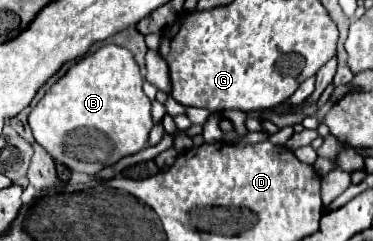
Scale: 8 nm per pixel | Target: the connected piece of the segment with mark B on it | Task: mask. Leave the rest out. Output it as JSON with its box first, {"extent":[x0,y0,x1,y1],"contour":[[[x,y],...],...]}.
{"extent":[28,44,154,176],"contour":[[[106,44],[98,48],[94,54],[88,54],[80,62],[76,62],[30,112],[28,124],[34,140],[58,164],[64,164],[72,172],[82,172],[88,176],[98,174],[104,166],[110,166],[120,158],[136,154],[148,146],[148,132],[154,122],[150,116],[150,100],[142,92],[142,84],[144,80],[140,68],[130,50],[116,44]]]}

